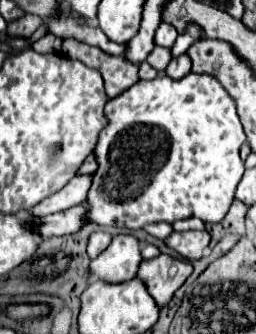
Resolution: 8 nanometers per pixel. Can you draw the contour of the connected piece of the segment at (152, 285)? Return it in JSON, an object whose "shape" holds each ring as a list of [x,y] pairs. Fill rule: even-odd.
{"shape":[[[168,254],[144,260],[138,270],[138,278],[146,284],[148,294],[160,308],[172,300],[174,292],[186,282],[190,274],[192,274],[192,264],[188,260],[172,258]]]}

